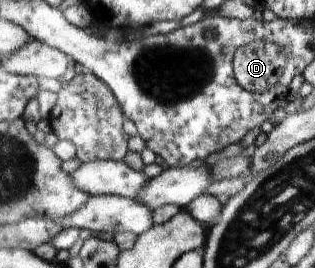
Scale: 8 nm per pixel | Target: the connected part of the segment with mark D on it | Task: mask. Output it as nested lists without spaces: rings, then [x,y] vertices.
[[[255,40],[237,49],[232,64],[237,83],[251,93],[262,94],[280,80],[286,67],[286,53],[275,42]]]

